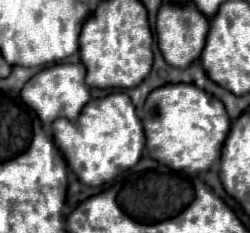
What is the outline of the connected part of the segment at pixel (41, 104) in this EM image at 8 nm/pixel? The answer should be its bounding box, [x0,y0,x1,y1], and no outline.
[22,64,90,126]

